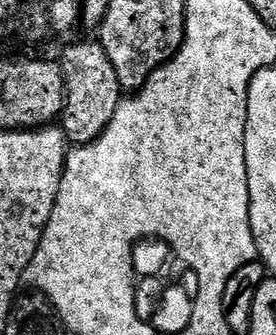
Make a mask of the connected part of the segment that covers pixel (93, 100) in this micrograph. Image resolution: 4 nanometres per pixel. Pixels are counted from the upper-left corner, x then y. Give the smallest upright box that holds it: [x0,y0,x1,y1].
[61,40,121,146]

